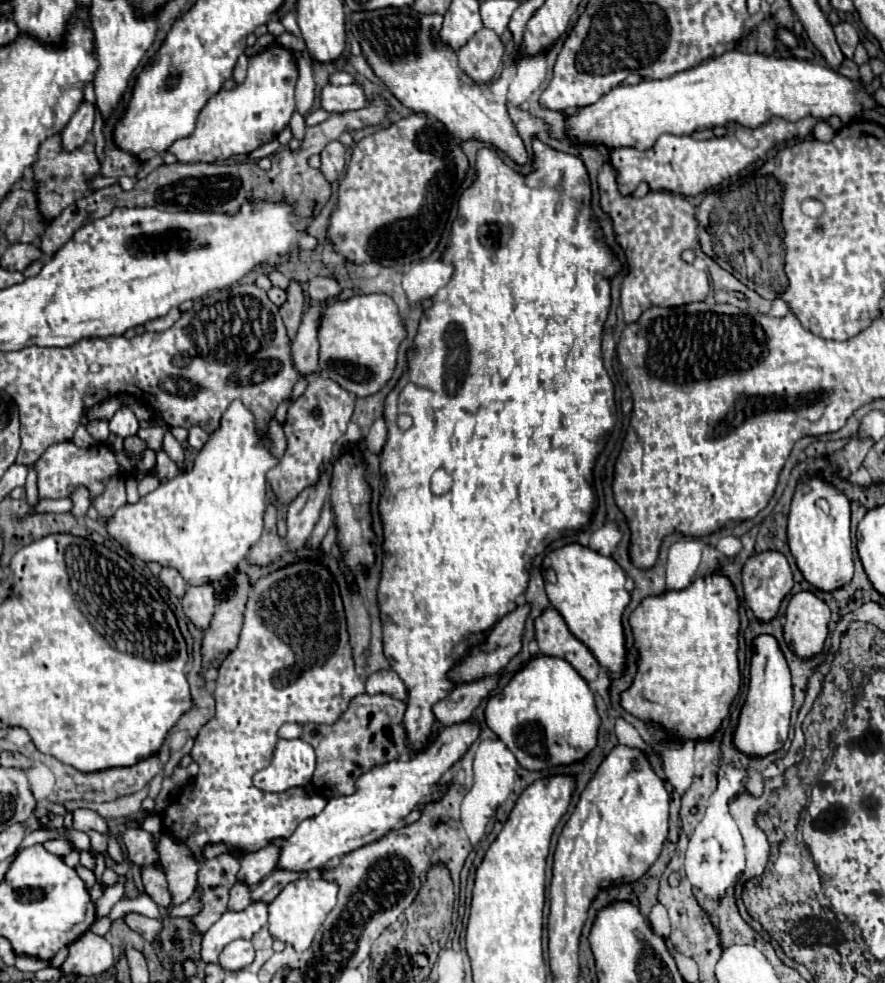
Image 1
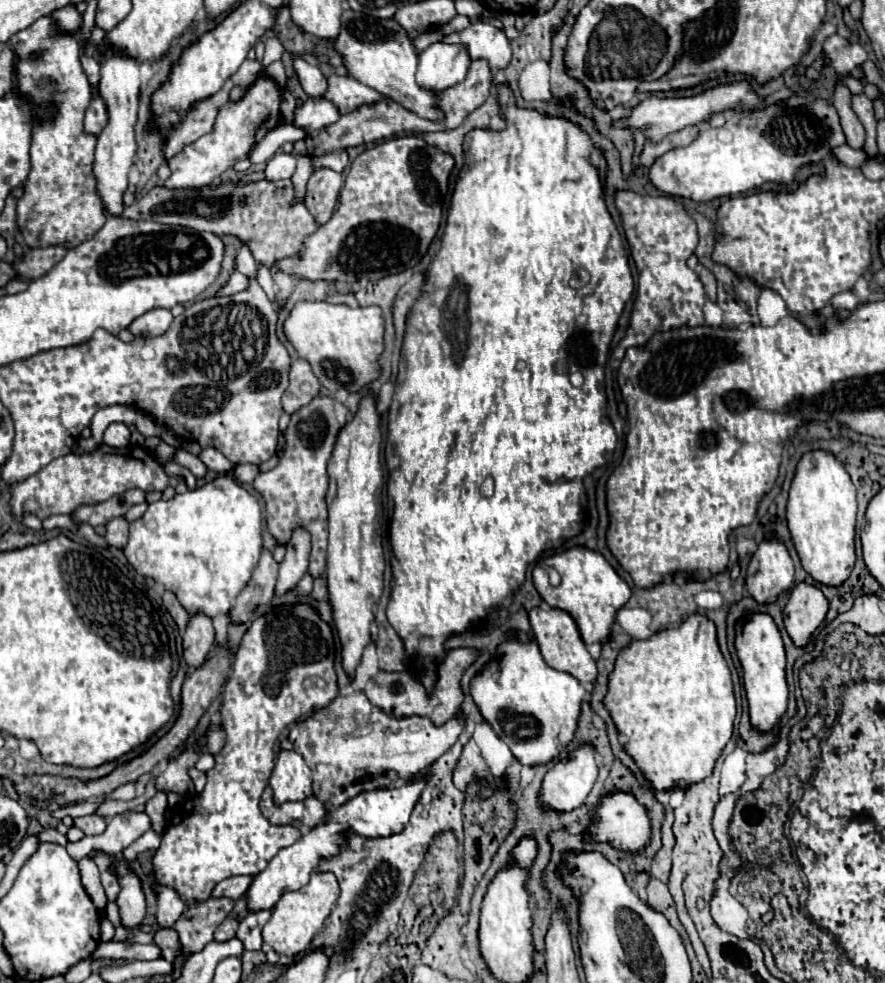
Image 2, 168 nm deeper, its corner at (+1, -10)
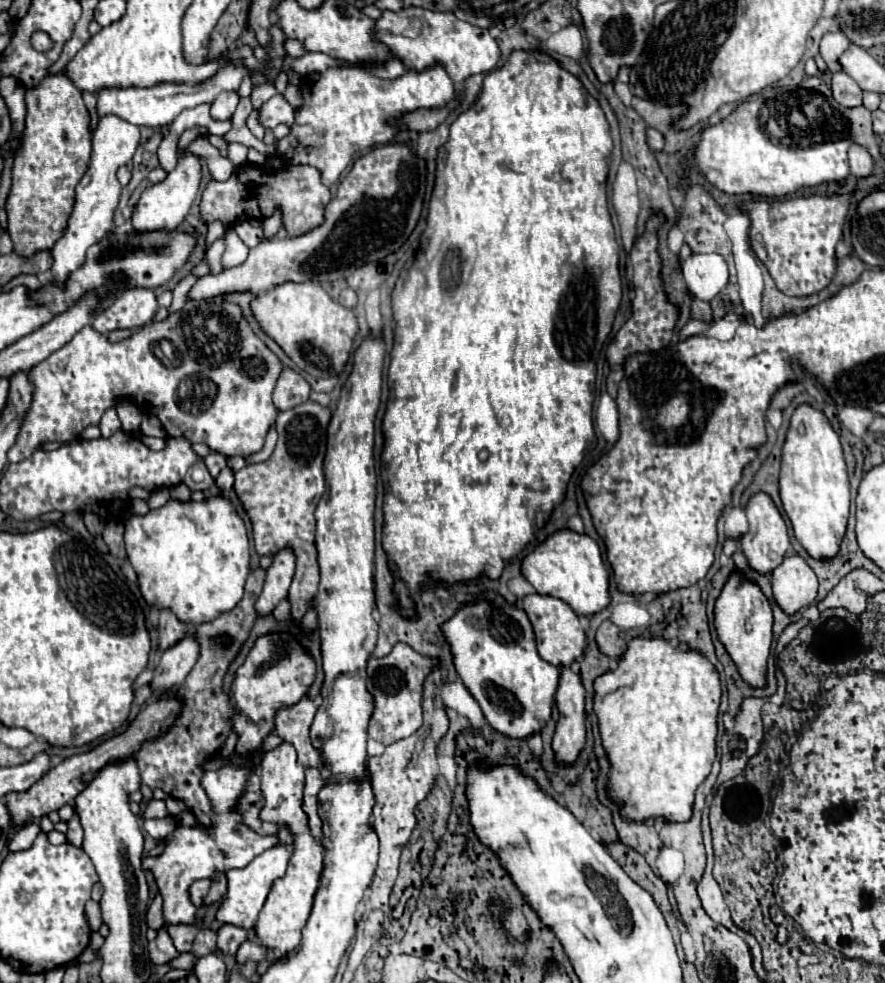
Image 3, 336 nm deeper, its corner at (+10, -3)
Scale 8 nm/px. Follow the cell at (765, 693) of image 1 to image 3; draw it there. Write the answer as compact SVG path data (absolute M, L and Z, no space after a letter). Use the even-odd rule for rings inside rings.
M732 573L716 601L714 613L718 639L730 653L732 661L736 663L744 683L750 687L766 687L766 669L772 645L772 609L760 587L750 583L744 575Z

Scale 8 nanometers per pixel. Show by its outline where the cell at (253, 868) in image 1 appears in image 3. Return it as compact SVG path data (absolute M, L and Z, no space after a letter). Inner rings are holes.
M200 879L200 881L192 883L192 887L190 887L190 899L194 901L196 907L202 905L202 899L210 891L210 885L212 885L212 879Z

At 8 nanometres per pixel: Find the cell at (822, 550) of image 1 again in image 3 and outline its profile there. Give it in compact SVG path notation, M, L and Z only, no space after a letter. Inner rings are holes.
M808 405L794 411L786 433L780 469L780 499L794 535L808 555L816 561L836 557L850 514L848 473L836 431L830 427L824 413Z

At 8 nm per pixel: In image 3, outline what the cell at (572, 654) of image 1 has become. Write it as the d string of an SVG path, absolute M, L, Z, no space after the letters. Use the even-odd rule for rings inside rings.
M532 593L522 599L520 607L526 611L526 615L534 627L538 655L544 661L548 661L556 667L570 667L574 661L582 659L584 647L586 647L586 635L580 627L578 615L570 609L570 605L566 605L562 599L556 599L556 597Z

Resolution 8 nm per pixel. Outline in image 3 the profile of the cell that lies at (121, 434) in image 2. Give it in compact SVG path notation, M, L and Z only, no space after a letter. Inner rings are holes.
M114 407L108 409L108 411L102 415L98 427L100 427L100 431L102 431L102 437L110 437L110 435L114 435L116 431L122 429L122 427L120 427L120 419L118 419Z

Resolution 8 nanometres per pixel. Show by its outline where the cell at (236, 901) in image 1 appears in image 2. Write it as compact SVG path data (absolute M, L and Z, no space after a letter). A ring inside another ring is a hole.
M225 918L221 924L219 924L219 928L215 930L215 940L219 940L219 942L223 942L223 940L231 940L231 938L235 938L235 932L237 932L237 920L235 918Z

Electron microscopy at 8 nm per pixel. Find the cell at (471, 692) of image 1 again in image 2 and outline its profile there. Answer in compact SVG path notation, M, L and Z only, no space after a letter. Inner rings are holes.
M353 692L351 696L337 696L327 708L321 708L319 712L315 712L315 716L309 716L307 720L295 724L295 726L291 728L291 732L289 732L289 740L291 740L293 748L295 748L295 752L299 752L299 754L305 758L305 764L311 768L313 794L315 794L315 798L321 800L323 804L333 804L333 806L337 808L337 806L345 804L347 800L355 798L359 792L371 792L371 790L379 790L379 788L399 788L399 784L411 782L419 772L425 772L443 752L447 752L447 750L455 744L455 740L459 738L461 730L463 730L463 718L451 718L451 720L449 720L447 724L443 724L443 726L433 726L427 718L421 718L421 716L409 716L409 718L397 720L397 718L393 718L393 716L387 716L387 714L381 712L379 708L375 708L375 706L367 700L367 696L365 696L363 692Z

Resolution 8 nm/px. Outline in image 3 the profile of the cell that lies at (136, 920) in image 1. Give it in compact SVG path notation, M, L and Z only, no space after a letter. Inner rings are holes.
M164 925L164 929L170 933L170 939L174 943L174 947L182 953L182 951L190 951L192 949L192 941L196 937L196 933L200 931L196 925Z

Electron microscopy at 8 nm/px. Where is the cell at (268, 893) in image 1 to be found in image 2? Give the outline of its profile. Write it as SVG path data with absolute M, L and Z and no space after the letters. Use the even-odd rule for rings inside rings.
M261 910L261 912L251 912L245 916L245 920L241 920L237 938L243 940L245 950L261 950L261 944L263 944L261 930L269 920L269 916L271 916L269 910Z

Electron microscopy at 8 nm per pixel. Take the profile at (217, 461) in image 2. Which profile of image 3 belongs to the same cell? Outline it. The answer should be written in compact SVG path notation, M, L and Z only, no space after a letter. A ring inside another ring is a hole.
M212 451L212 453L208 453L208 455L204 457L204 463L206 463L206 467L208 467L210 475L212 475L212 477L216 477L216 475L220 473L220 469L224 469L224 467L226 467L226 457L224 457L222 453Z

